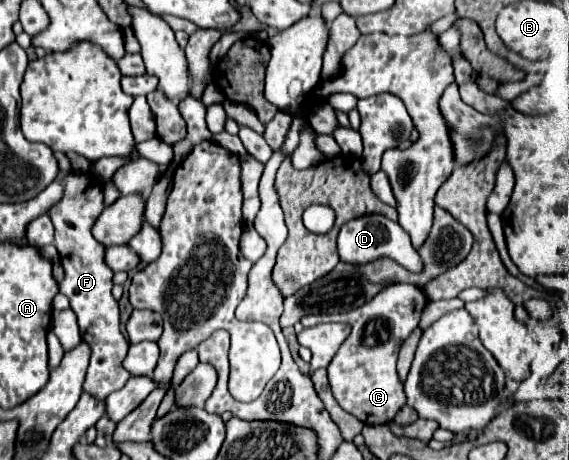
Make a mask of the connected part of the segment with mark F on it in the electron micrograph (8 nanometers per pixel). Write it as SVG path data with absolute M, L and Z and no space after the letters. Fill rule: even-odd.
M90 173L66 175L64 183L66 183L64 201L60 201L60 205L54 205L50 211L54 229L56 229L54 245L62 257L62 267L64 267L60 293L64 293L70 299L70 307L78 317L82 341L86 341L92 351L82 391L96 399L106 399L112 391L122 389L124 383L130 379L130 373L124 373L124 367L122 367L122 359L126 357L130 345L120 333L118 303L110 293L114 273L104 265L104 245L96 243L90 233L96 217L104 209L102 187L98 179Z

